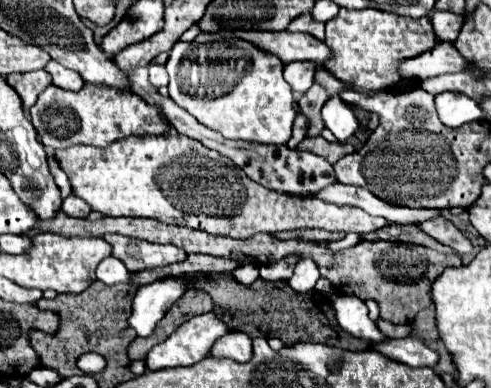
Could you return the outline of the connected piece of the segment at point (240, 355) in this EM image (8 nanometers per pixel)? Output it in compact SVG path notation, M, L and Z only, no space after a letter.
M228 332L210 350L212 358L230 358L234 362L248 362L252 358L252 340L242 332Z

